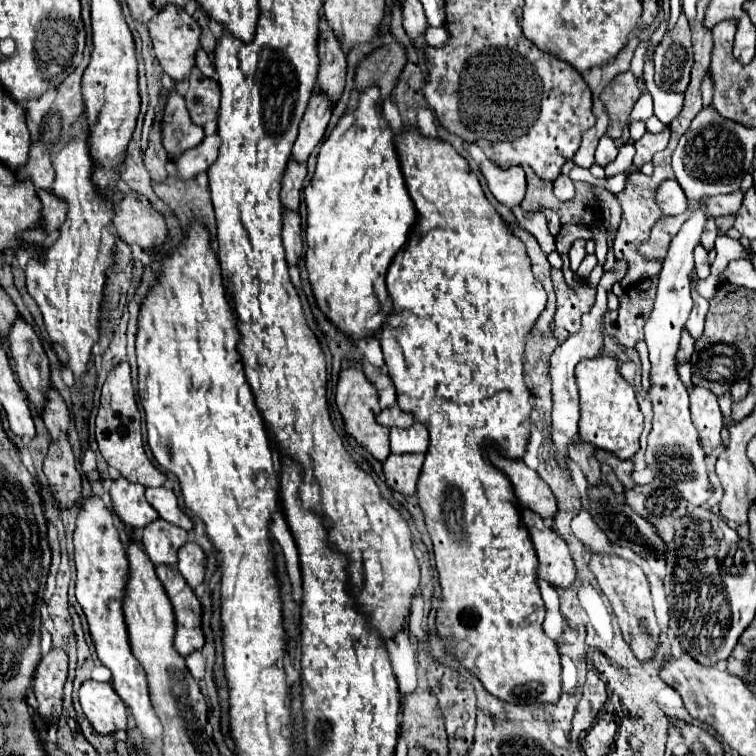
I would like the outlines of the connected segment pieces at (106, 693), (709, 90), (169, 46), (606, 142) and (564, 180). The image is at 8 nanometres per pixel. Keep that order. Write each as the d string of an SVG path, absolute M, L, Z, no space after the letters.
M86 680L80 688L80 704L96 732L114 734L126 728L126 706L110 682Z
M706 74L702 82L702 99L704 107L707 107L712 103L712 97L713 97L712 76L710 74Z
M166 6L164 10L160 10L152 22L148 22L148 30L150 30L150 38L152 38L152 46L156 52L156 58L162 66L162 70L174 78L176 82L182 82L190 76L190 72L196 68L196 52L200 50L200 26L198 22L186 14L182 8L176 6Z
M602 136L602 138L600 138L600 144L598 144L598 148L596 148L596 162L598 162L600 166L606 166L606 164L610 164L616 156L618 156L618 148L616 148L614 140L612 140L610 136Z
M560 176L556 182L554 182L554 194L556 198L560 200L572 200L576 196L576 188L574 188L574 182L568 178L568 176Z

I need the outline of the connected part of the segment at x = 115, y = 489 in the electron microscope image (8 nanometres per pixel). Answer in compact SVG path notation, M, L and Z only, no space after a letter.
M122 476L110 484L110 498L112 512L130 528L144 528L158 518L158 512L144 498L144 486L132 484Z

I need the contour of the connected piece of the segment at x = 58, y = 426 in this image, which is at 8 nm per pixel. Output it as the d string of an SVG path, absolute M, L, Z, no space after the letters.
M56 390L50 392L48 396L48 404L44 408L44 416L42 416L52 440L58 440L62 434L68 432L70 428L70 414L68 408L64 404L64 400L60 398L60 394Z

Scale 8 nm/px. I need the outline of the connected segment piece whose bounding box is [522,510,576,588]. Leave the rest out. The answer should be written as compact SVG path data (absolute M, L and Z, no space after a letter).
M524 510L522 516L540 560L538 576L556 588L570 588L576 580L576 564L566 542L532 510Z

